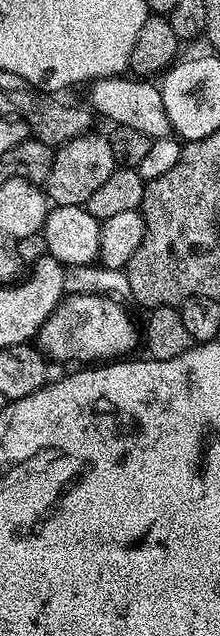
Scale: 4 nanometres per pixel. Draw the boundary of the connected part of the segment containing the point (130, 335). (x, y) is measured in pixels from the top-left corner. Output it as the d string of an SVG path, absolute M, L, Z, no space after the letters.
M66 295L42 324L35 337L36 347L50 361L62 360L65 364L77 363L73 364L77 366L128 357L136 344L138 347L139 328L117 304L120 303L108 296Z

